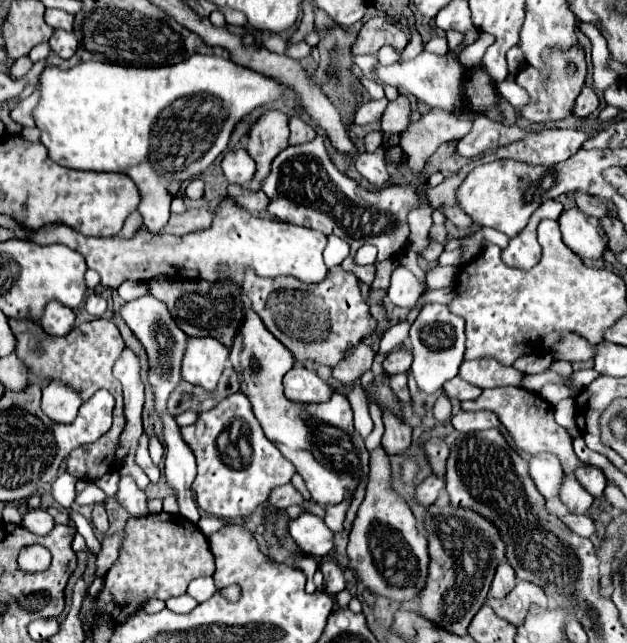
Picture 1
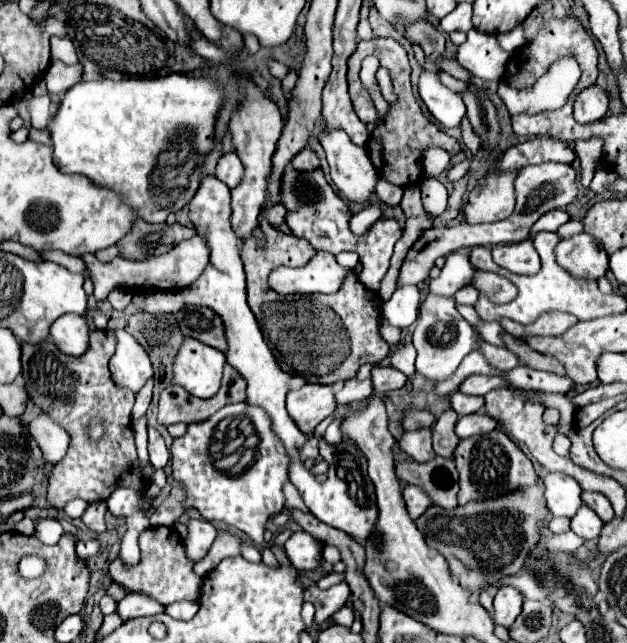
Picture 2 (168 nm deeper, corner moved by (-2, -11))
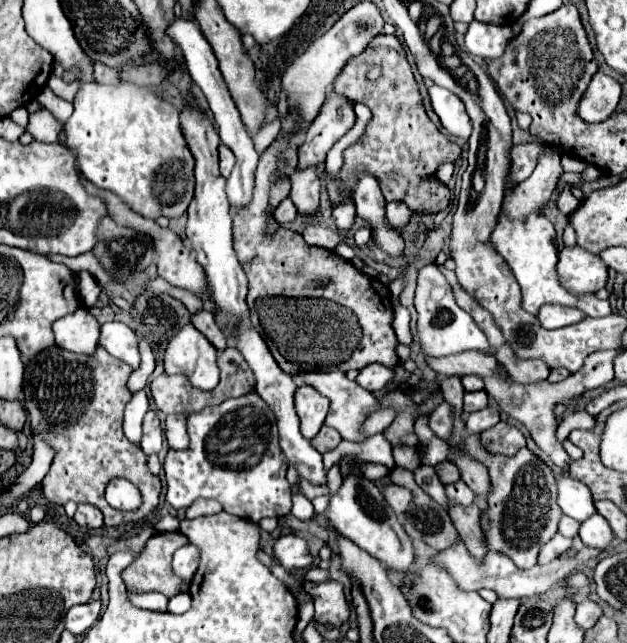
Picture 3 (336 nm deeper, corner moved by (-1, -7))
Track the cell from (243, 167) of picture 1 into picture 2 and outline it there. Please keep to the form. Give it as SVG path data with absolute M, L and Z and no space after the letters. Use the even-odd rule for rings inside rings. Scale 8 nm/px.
M224 154L216 166L216 178L228 188L236 188L244 178L244 166L236 154Z

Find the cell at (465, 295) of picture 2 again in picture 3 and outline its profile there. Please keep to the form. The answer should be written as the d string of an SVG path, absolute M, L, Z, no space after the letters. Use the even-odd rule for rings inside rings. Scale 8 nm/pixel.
M549 304L549 306L543 306L537 316L539 316L539 322L543 328L563 328L563 326L581 322L587 314L583 310L577 310L577 308Z

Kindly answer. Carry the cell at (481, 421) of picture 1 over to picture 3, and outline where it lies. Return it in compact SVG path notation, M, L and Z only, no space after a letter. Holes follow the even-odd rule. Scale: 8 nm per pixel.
M483 408L465 416L465 428L467 428L467 434L475 434L495 426L499 420L501 420L501 414L497 408Z

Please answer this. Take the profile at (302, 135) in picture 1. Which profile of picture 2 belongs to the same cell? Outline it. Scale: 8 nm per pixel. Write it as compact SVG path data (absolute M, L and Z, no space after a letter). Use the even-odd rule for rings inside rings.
M306 146L304 150L300 150L300 152L292 158L292 166L298 168L298 170L302 170L302 172L310 172L310 170L316 170L316 168L320 166L320 160L318 160L316 152L314 152L310 146Z

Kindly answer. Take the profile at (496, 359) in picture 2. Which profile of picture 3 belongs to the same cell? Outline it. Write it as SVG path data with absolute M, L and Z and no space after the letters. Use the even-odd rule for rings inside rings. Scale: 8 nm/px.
M425 264L423 268L419 268L417 290L415 290L415 308L419 314L417 336L419 336L419 344L423 348L423 354L435 356L435 358L457 354L463 350L483 350L483 352L491 354L485 334L477 328L473 318L455 304L451 286L447 284L445 276L437 270L435 264Z

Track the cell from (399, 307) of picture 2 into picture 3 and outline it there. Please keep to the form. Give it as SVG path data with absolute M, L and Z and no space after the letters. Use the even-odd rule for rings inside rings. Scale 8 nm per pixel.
M403 304L401 306L395 306L393 326L395 326L395 332L397 332L399 342L405 344L405 346L411 346L413 344L413 336L411 336L411 330L409 330L409 322L411 322L409 310Z

